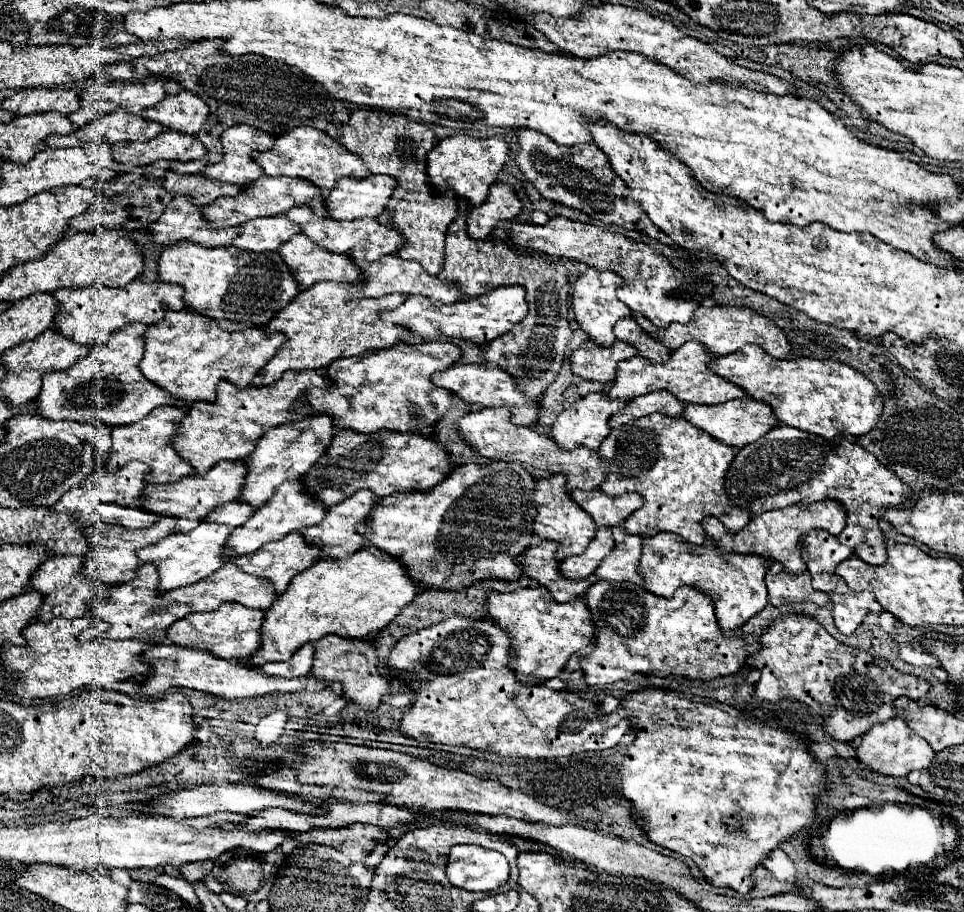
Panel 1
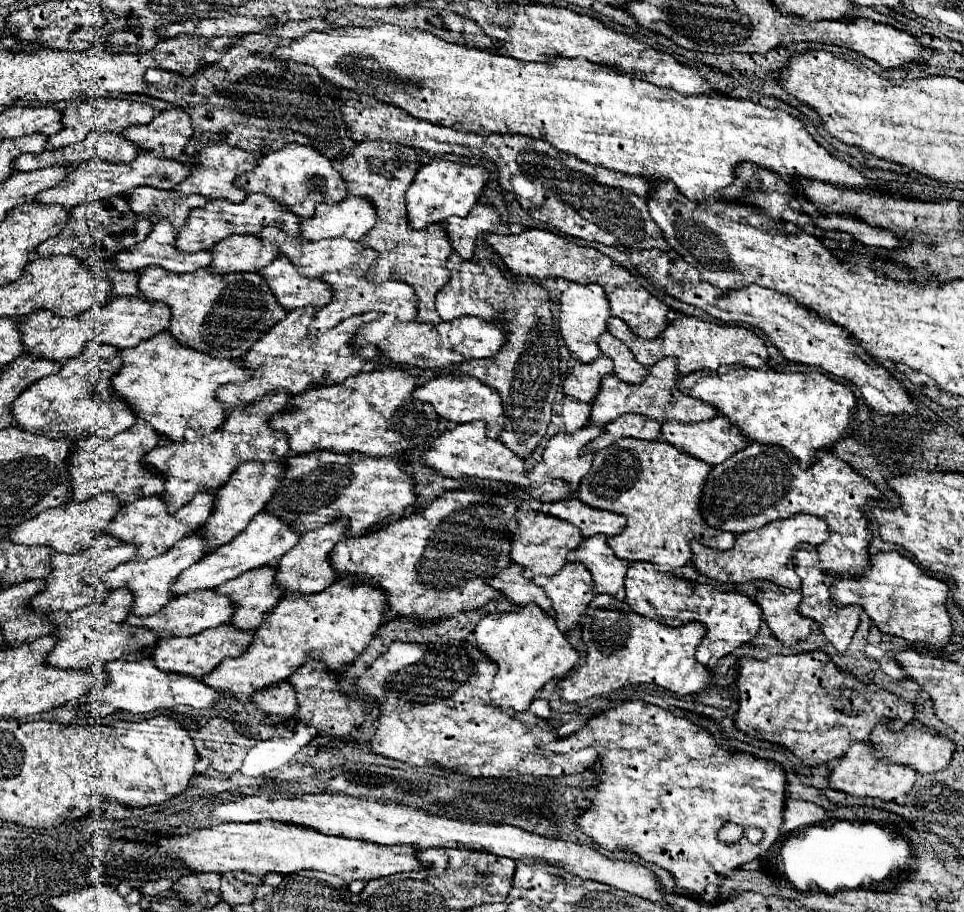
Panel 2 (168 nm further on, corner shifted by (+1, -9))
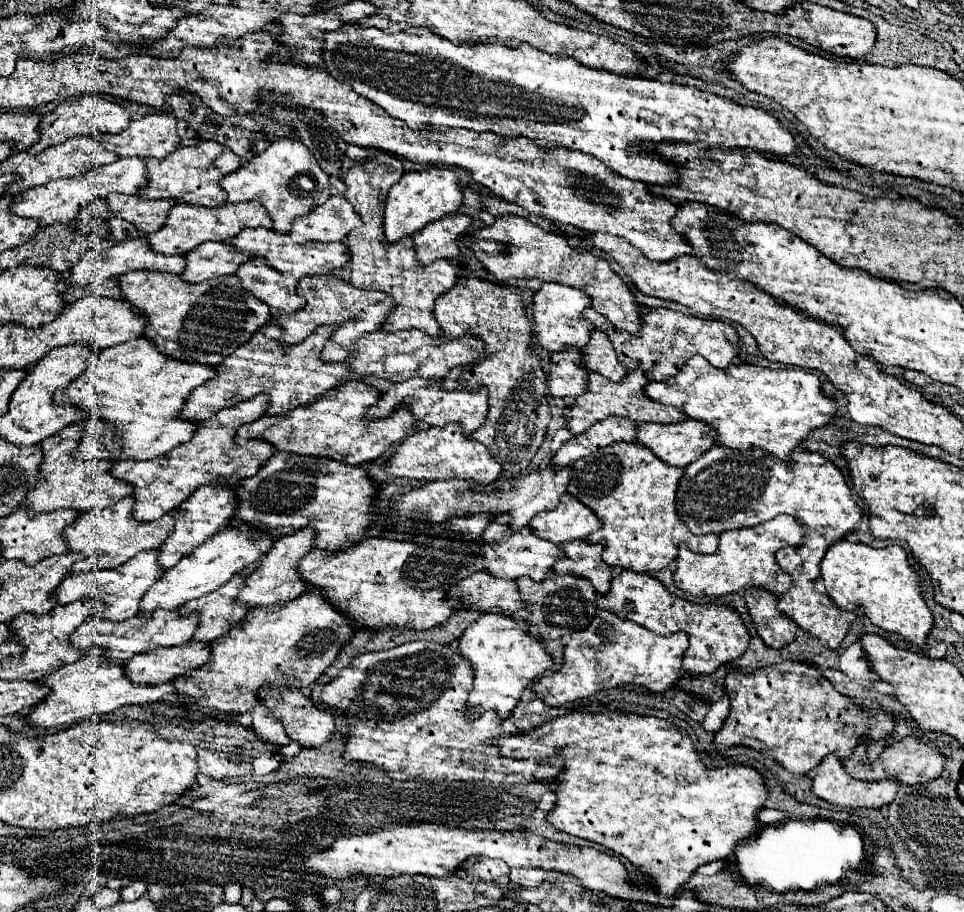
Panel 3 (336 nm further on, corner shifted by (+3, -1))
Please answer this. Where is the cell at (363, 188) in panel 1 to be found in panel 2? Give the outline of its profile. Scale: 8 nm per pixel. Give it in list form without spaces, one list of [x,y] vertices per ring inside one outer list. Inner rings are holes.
[[[345,197],[341,203],[319,203],[315,215],[301,223],[301,239],[319,241],[331,237],[347,237],[359,241],[373,229],[377,213],[373,205],[363,197]]]

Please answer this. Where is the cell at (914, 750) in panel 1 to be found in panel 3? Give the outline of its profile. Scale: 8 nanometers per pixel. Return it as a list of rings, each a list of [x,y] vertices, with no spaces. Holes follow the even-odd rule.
[[[831,753],[827,755],[819,767],[815,767],[813,771],[813,793],[833,805],[839,805],[839,807],[845,807],[845,809],[857,809],[857,807],[883,807],[883,805],[889,805],[897,791],[899,791],[899,781],[895,779],[881,779],[881,781],[861,781],[861,779],[855,779],[851,777],[845,767],[843,767],[843,761]]]

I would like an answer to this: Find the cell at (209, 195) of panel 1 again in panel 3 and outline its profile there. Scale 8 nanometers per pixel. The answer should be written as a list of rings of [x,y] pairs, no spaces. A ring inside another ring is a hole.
[[[111,193],[107,201],[117,217],[123,217],[125,221],[137,225],[141,233],[153,233],[155,229],[161,229],[167,221],[171,207],[177,203],[175,199],[155,201],[155,199],[143,199],[139,195],[123,195],[123,193]]]

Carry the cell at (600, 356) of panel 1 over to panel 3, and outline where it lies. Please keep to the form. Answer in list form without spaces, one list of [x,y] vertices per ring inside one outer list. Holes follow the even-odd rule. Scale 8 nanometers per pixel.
[[[561,351],[551,353],[551,363],[547,365],[549,391],[555,397],[579,397],[587,393],[589,369],[583,367],[581,351]]]

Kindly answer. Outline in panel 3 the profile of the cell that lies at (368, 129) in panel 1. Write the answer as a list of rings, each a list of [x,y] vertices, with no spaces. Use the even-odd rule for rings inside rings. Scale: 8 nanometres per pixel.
[[[379,151],[375,157],[367,157],[365,161],[353,165],[345,175],[347,185],[347,201],[357,209],[363,217],[363,227],[355,229],[347,237],[347,245],[351,251],[351,277],[349,281],[359,289],[381,289],[395,297],[397,309],[391,317],[385,319],[383,329],[387,331],[401,331],[401,329],[423,329],[427,335],[441,335],[439,323],[433,315],[435,297],[451,289],[455,285],[457,275],[449,259],[437,259],[431,265],[423,265],[417,259],[413,235],[405,235],[403,239],[389,243],[383,235],[383,209],[387,201],[389,189],[401,179],[403,163],[397,155]],[[375,163],[375,165],[373,165]]]

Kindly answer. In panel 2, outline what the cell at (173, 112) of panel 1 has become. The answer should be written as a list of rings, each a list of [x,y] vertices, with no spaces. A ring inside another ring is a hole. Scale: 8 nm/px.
[[[183,109],[159,113],[147,125],[133,125],[121,133],[127,141],[135,143],[143,151],[151,151],[155,157],[179,159],[187,141],[193,135],[191,119]]]

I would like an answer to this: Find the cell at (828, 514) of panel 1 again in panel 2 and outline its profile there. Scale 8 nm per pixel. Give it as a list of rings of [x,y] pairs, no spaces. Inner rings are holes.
[[[797,515],[785,521],[773,521],[753,533],[741,533],[737,535],[735,545],[729,551],[721,551],[721,553],[703,547],[697,541],[691,541],[691,553],[693,553],[695,569],[707,579],[719,583],[749,583],[763,579],[787,589],[799,589],[801,579],[793,569],[793,553],[797,551],[799,543],[819,545],[827,537],[829,537],[829,529],[823,519],[817,519],[813,515]]]

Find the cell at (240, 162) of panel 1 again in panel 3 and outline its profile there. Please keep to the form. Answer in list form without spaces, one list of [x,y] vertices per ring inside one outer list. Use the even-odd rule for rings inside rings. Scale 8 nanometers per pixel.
[[[203,141],[197,147],[179,147],[171,155],[167,155],[163,161],[147,159],[149,183],[139,191],[139,195],[145,199],[173,197],[193,205],[219,207],[227,201],[227,193],[223,193],[219,181],[239,167],[241,167],[241,157],[217,141]]]

